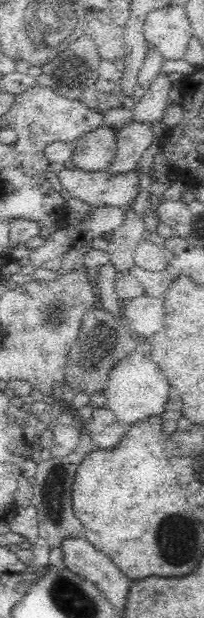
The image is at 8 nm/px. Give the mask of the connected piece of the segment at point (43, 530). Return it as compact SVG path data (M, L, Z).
M84 434L74 452L62 458L51 457L48 460L36 462L34 476L30 476L33 485L31 505L37 510L39 535L48 542L51 548L61 548L66 538L83 536L84 528L80 520L76 518L72 506L72 486L76 470L82 464L84 456L96 449L97 446L93 439Z

